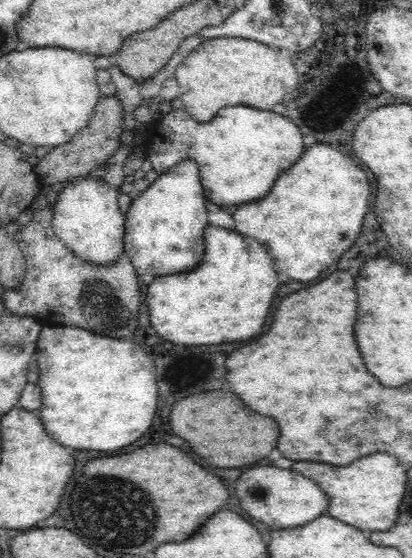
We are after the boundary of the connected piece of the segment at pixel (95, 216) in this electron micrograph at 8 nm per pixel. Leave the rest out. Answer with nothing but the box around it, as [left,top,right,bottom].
[52,175,125,264]

